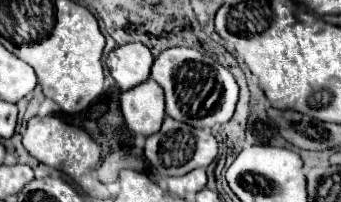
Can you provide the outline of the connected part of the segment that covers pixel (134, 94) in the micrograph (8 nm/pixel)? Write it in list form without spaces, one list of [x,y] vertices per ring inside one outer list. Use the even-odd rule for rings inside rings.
[[[150,78],[138,88],[120,94],[120,108],[130,132],[152,136],[160,130],[164,120],[164,92]]]

